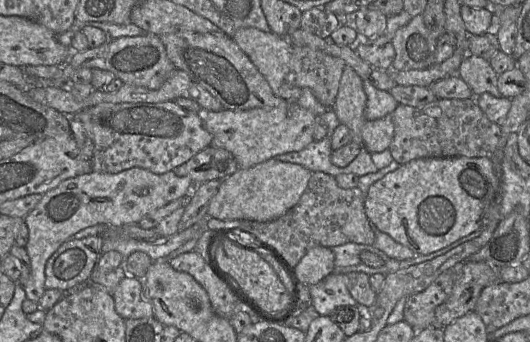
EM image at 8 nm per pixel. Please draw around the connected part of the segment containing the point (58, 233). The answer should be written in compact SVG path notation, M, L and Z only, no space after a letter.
M139 167L116 174L91 171L62 181L57 187L44 193L37 206L23 219L29 230L29 240L25 248L31 261L30 277L22 286L26 297L39 303L46 290L45 266L48 259L64 242L71 240L74 234L94 225L121 227L127 224L138 224L150 212L189 195L194 185L190 178L177 176L174 171L155 174Z

